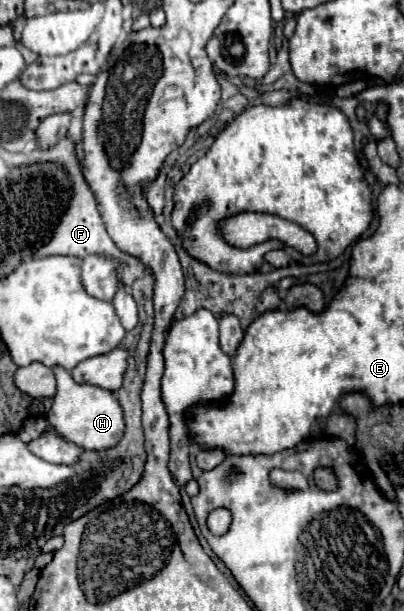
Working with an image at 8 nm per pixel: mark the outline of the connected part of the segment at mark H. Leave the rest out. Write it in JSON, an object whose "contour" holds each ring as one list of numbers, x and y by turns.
{"contour":[[56,365,52,367,52,371,58,381,58,391,54,395,54,403,48,413,50,427,64,439,84,447,86,451,104,451,114,447,124,435,124,413,116,395,96,385,76,383,72,379,72,373,66,371,64,367]]}

